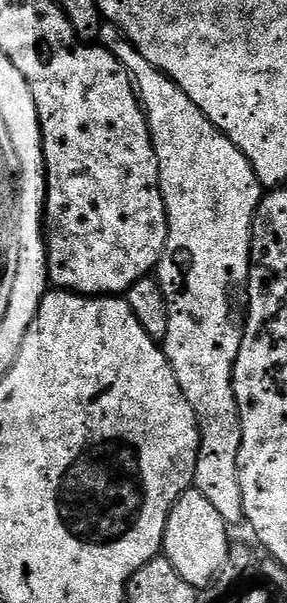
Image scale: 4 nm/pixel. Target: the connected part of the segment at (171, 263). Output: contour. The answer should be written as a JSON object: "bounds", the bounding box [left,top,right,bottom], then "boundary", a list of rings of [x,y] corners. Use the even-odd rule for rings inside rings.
{"bounds":[100,24,264,524],"boundary":[[[113,24],[103,25],[100,42],[107,50],[113,52],[116,56],[116,60],[120,60],[122,67],[130,73],[130,77],[134,83],[134,89],[138,95],[138,100],[142,103],[142,108],[146,112],[146,122],[150,125],[150,139],[154,145],[156,160],[158,161],[158,187],[160,188],[162,199],[166,205],[168,236],[166,237],[166,247],[162,253],[162,258],[158,261],[156,267],[156,277],[159,284],[162,285],[162,291],[164,292],[166,303],[170,309],[168,312],[168,336],[164,339],[166,359],[170,362],[172,372],[176,376],[176,380],[180,384],[180,388],[184,392],[188,404],[192,404],[192,412],[198,421],[198,431],[202,433],[202,443],[198,449],[198,463],[196,464],[196,472],[194,473],[194,486],[205,496],[208,500],[208,504],[212,504],[212,508],[216,508],[216,512],[220,512],[220,516],[227,524],[234,524],[234,522],[241,523],[243,521],[242,509],[244,508],[244,500],[242,499],[240,480],[238,479],[238,453],[242,447],[242,425],[238,419],[238,405],[236,404],[236,396],[234,395],[234,365],[236,364],[236,356],[240,352],[240,344],[242,343],[242,326],[240,325],[239,319],[238,322],[234,319],[234,306],[230,303],[230,293],[233,292],[234,286],[239,286],[239,288],[245,287],[250,280],[250,268],[252,265],[250,261],[250,245],[252,244],[254,213],[259,204],[262,203],[264,187],[259,184],[258,177],[254,175],[252,164],[238,151],[236,144],[232,144],[232,140],[225,138],[225,136],[207,120],[204,116],[204,112],[200,112],[200,108],[196,108],[196,104],[192,104],[192,100],[188,100],[188,96],[167,74],[161,74],[152,64],[148,64],[148,60],[144,60],[144,56],[140,56],[140,52],[127,40],[121,28]]]}

